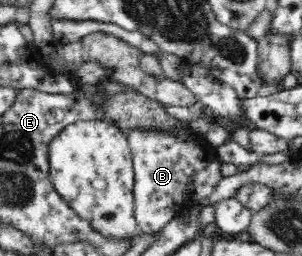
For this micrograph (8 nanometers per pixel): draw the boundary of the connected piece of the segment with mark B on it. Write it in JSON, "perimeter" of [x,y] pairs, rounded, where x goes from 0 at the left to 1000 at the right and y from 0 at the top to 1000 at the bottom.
{"perimeter":[[[414,500],[407,504],[421,563],[437,594],[437,637],[444,641],[444,848],[464,898],[477,914],[523,906],[576,848],[616,820],[629,805],[659,797],[699,766],[719,715],[745,688],[735,676],[735,625],[715,598],[715,574],[679,547],[679,535],[649,527],[646,508],[629,531],[589,516],[589,508],[556,508],[556,500]]]}

